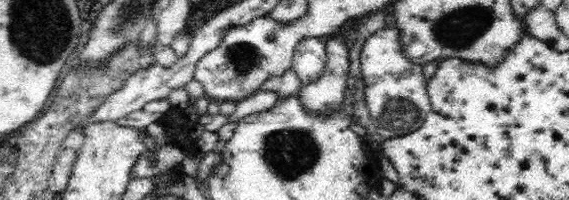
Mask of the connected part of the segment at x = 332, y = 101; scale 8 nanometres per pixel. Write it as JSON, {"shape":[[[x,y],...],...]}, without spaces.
{"shape":[[[340,37],[325,38],[326,67],[315,83],[305,84],[298,95],[309,112],[327,114],[344,102],[350,73],[348,48]]]}

